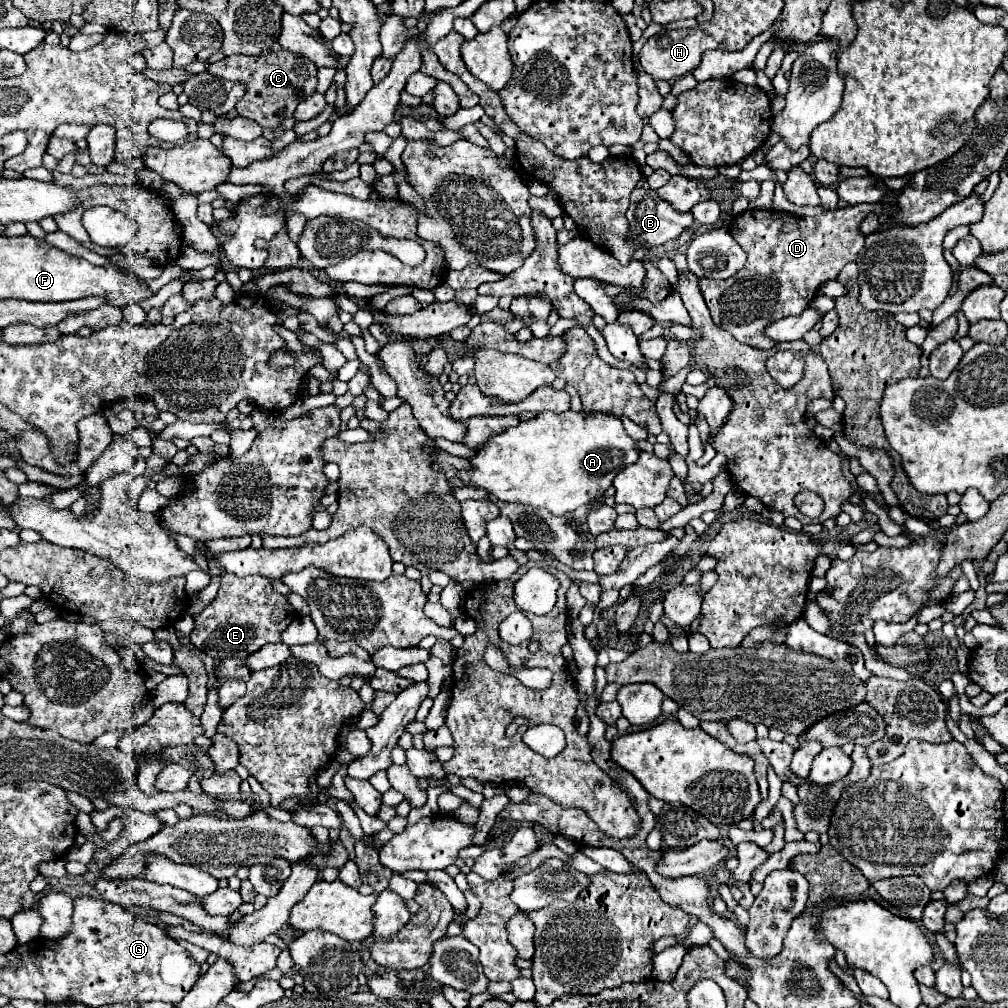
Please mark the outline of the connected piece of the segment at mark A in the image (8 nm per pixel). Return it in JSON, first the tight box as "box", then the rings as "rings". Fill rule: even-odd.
{"box":[460,412,638,516],"rings":[[[542,412],[516,428],[492,436],[470,460],[474,470],[462,470],[460,478],[470,486],[486,488],[504,502],[520,502],[546,508],[556,516],[572,512],[600,498],[620,470],[638,460],[638,442],[632,440],[618,416]]]}

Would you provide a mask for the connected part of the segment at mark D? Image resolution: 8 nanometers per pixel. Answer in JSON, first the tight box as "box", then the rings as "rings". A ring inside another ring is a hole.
{"box":[700,202,898,350],"rings":[[[896,202],[890,206],[858,204],[810,218],[754,208],[734,216],[728,232],[744,248],[748,260],[744,268],[728,280],[700,280],[700,290],[714,324],[730,332],[742,344],[760,350],[774,348],[776,344],[764,336],[764,328],[772,320],[800,314],[814,300],[824,282],[836,280],[840,270],[848,262],[856,260],[860,248],[864,246],[864,236],[858,232],[858,226],[870,212],[894,218],[898,206]]]}

